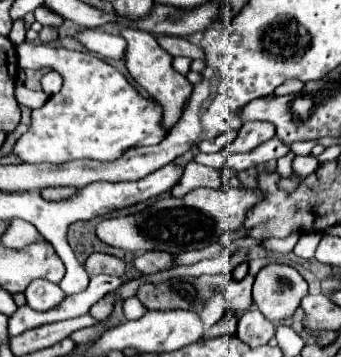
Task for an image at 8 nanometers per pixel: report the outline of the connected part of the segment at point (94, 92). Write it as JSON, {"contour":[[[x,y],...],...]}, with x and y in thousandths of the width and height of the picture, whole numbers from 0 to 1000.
{"contour":[[[70,115],[47,132],[62,193],[141,188],[182,210],[188,238],[129,300],[94,311],[94,356],[70,378],[111,378],[111,457],[194,457],[211,445],[334,451],[381,412],[457,406],[487,384],[475,300],[416,272],[375,221],[311,171],[188,132]]]}

